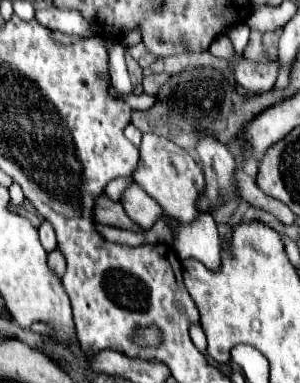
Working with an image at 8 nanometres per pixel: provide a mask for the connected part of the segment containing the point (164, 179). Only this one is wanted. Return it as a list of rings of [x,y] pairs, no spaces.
[[[153,133],[144,134],[139,146],[139,163],[133,171],[133,181],[153,197],[165,215],[191,221],[201,213],[195,211],[195,199],[203,191],[203,171],[199,171],[199,163],[195,157],[172,141]]]

